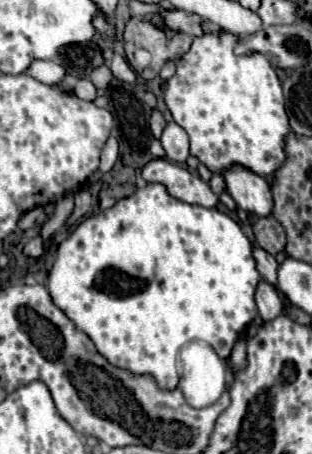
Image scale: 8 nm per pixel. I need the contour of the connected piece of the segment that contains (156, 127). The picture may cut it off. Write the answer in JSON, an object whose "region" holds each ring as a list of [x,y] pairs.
{"region":[[[153,112],[153,116],[151,116],[151,134],[159,140],[161,138],[161,134],[163,134],[163,130],[165,130],[165,120],[163,120],[163,116],[161,116],[161,112]]]}

